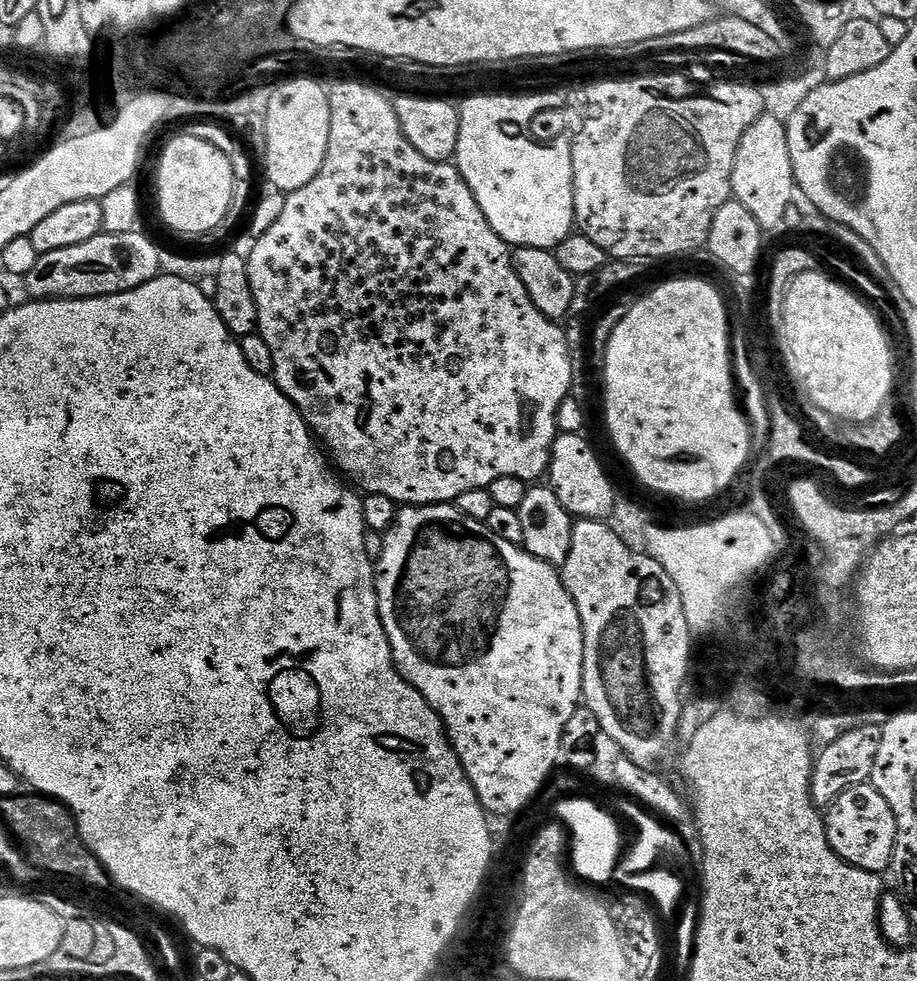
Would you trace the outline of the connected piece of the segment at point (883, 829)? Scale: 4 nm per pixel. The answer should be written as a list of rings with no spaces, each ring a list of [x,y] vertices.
[[[871,783],[859,784],[842,793],[823,813],[826,838],[845,864],[867,872],[887,873],[892,866],[894,842],[896,841],[896,819],[890,802],[878,794]]]

